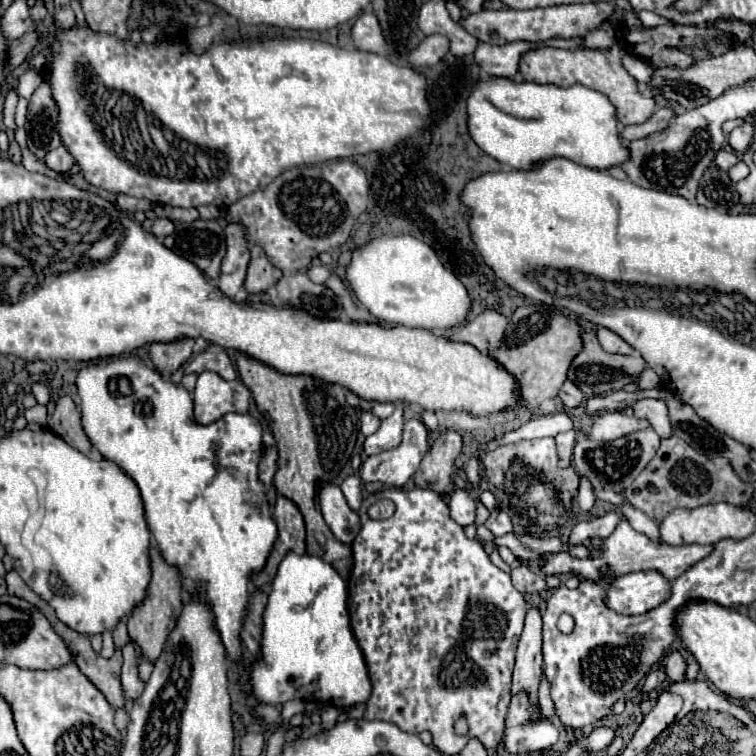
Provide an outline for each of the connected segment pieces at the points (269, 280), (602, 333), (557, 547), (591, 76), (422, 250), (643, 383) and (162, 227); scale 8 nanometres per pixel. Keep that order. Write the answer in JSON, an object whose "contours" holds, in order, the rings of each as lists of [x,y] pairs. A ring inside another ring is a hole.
{"contours":[[[[257,244],[251,246],[251,262],[249,262],[247,278],[245,278],[247,292],[263,292],[269,286],[277,284],[277,280],[281,276],[283,276],[283,272],[267,260],[263,248],[259,248]]],[[[599,328],[597,330],[597,338],[599,338],[603,350],[607,350],[607,352],[613,352],[613,354],[635,354],[635,350],[621,336],[611,332],[609,328]]],[[[521,536],[519,538],[529,550],[533,550],[533,552],[559,552],[559,551],[568,551],[573,548],[569,542],[563,542],[561,538],[531,538],[531,536]]],[[[615,44],[609,50],[559,50],[559,48],[541,48],[531,50],[521,58],[519,74],[527,82],[535,84],[557,84],[557,86],[571,86],[581,84],[591,90],[603,92],[615,106],[617,114],[621,118],[621,124],[643,124],[651,118],[655,110],[655,98],[643,96],[637,88],[637,80],[627,74],[627,70],[621,66],[621,56],[625,54],[623,46]]],[[[375,236],[369,240],[365,246],[353,250],[351,264],[347,266],[347,280],[359,298],[359,302],[379,320],[385,320],[389,324],[403,324],[409,328],[427,328],[427,330],[447,330],[455,328],[465,322],[467,314],[471,312],[471,296],[467,288],[463,288],[463,282],[447,268],[443,268],[443,263],[421,240],[413,236]]],[[[647,368],[643,374],[641,374],[641,378],[639,378],[639,382],[637,382],[641,388],[655,388],[655,386],[661,386],[661,380],[657,378],[657,382],[655,382],[655,372],[651,370],[651,368]]],[[[155,218],[155,220],[151,220],[151,228],[149,230],[151,230],[153,236],[163,240],[165,236],[169,236],[175,230],[175,224],[169,218]]]]}

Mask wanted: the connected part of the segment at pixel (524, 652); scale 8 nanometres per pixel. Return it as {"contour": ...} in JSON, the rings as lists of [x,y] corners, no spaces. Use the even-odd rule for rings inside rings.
{"contour":[[[537,608],[527,610],[525,628],[517,646],[517,662],[513,670],[513,686],[511,694],[527,692],[531,704],[537,704],[539,682],[543,674],[543,660],[541,660],[541,612]]]}

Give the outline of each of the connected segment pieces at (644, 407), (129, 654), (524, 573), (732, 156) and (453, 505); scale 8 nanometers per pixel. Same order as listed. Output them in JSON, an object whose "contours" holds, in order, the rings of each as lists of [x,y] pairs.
{"contours":[[[[643,398],[643,400],[635,400],[635,404],[631,404],[633,412],[637,418],[645,418],[649,420],[649,424],[653,426],[653,430],[665,438],[671,434],[671,422],[669,422],[669,412],[667,412],[667,404],[663,404],[663,400],[655,400],[655,398]]],[[[127,644],[123,648],[123,672],[121,672],[121,686],[125,700],[137,700],[143,692],[143,682],[137,676],[137,654],[135,644]]],[[[517,566],[511,570],[513,586],[523,594],[537,594],[545,588],[545,580],[541,574],[531,572],[527,566]]],[[[719,150],[715,154],[715,164],[721,168],[721,170],[729,170],[731,166],[735,166],[739,162],[737,154],[733,150]]],[[[455,490],[449,502],[451,518],[459,526],[469,526],[475,520],[475,504],[479,502],[477,494],[473,490]]]]}

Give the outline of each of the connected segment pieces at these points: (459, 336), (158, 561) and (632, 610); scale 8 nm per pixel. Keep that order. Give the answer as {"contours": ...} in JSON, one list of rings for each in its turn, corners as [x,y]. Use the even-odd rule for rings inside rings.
{"contours":[[[[485,310],[471,322],[457,328],[451,340],[467,342],[487,354],[487,348],[499,348],[499,340],[503,340],[503,332],[507,328],[507,318],[495,310]]],[[[151,548],[151,566],[153,566],[153,578],[151,578],[151,586],[149,586],[147,598],[145,598],[145,602],[141,606],[135,608],[135,612],[127,620],[129,636],[139,646],[141,658],[147,660],[147,662],[155,662],[161,656],[163,646],[167,642],[167,636],[171,634],[171,630],[177,624],[179,612],[183,608],[183,598],[185,598],[185,594],[181,590],[179,574],[175,572],[175,568],[169,568],[165,564],[165,560],[161,558],[159,550],[155,550],[155,548]]],[[[655,570],[617,576],[607,588],[607,608],[625,614],[645,614],[669,598],[669,582]]]]}

